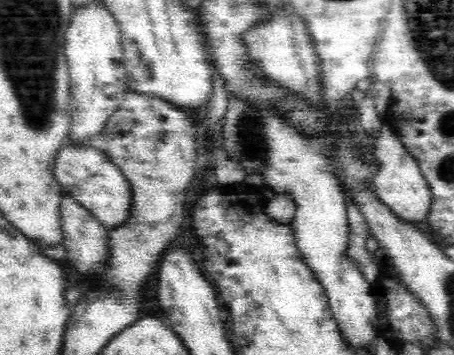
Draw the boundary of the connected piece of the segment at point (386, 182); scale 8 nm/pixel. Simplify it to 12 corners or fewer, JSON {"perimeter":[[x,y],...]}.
{"perimeter":[[396,131],[373,141],[375,197],[393,216],[423,221],[431,193]]}

